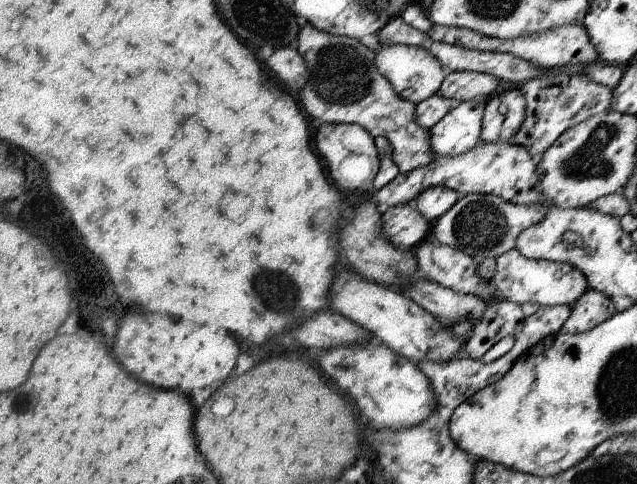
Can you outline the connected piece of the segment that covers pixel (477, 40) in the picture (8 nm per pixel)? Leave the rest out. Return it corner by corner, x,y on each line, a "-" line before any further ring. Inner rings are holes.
569,23
561,27
553,28
538,34
519,36
515,39
499,39
487,37
478,31
459,28
443,27
443,25
434,25
431,31
427,31
431,40
447,45
459,45
475,51
507,52
512,53
515,57
527,61
537,69
557,70
559,67
568,65
579,65
579,63
593,63
598,61
599,55
595,53
595,47
591,45
587,30
583,25

